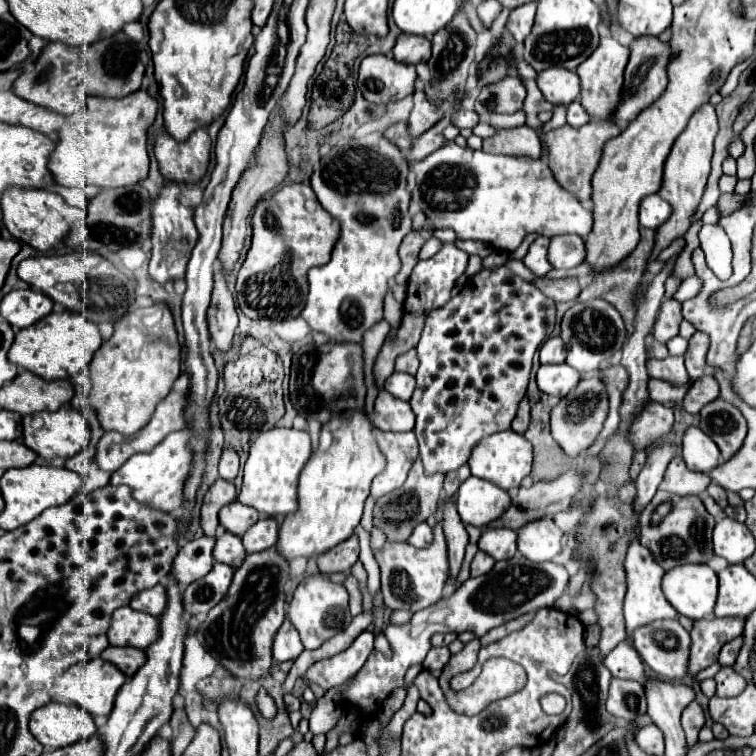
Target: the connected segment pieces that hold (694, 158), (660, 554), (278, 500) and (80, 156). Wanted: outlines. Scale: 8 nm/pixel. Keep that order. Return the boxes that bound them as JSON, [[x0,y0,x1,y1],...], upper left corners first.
[[651,102,719,260],[639,490,715,570],[239,428,313,516],[49,90,157,188]]

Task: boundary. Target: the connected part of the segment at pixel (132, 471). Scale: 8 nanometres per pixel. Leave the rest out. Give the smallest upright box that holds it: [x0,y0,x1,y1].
[109,428,191,514]

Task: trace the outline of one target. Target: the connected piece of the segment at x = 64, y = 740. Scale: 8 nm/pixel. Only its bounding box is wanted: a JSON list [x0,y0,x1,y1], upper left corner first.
[29,702,97,748]

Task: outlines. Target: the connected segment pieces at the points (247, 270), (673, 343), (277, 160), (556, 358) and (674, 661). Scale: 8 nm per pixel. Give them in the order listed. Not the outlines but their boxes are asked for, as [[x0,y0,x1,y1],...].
[[237,184,339,320],[667,336,689,356],[217,118,287,274],[539,336,567,364],[633,620,691,682]]

